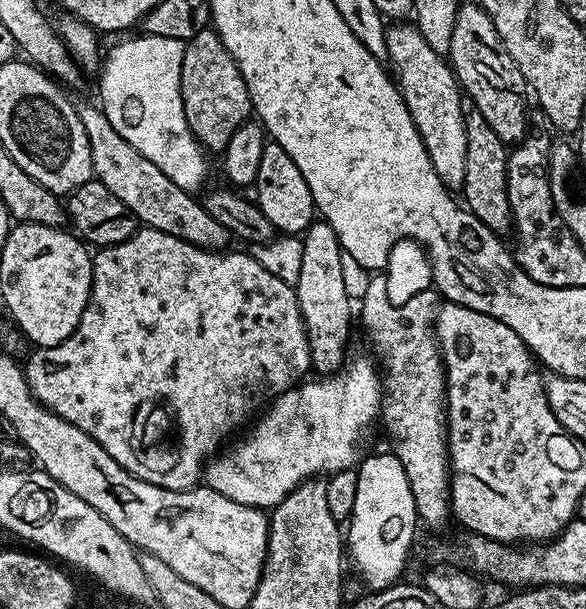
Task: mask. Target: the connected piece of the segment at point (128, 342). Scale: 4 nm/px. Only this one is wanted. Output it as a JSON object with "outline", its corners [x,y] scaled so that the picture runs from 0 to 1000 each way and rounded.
{"outline":[[[251,374],[234,376],[229,388],[193,404],[169,406],[157,425],[157,478],[150,488],[150,504],[140,512],[140,525],[133,525],[133,539],[126,539],[118,555],[96,568],[56,573],[48,594],[39,596],[51,644],[78,672],[106,683],[106,690],[123,700],[140,703],[140,709],[147,709],[184,747],[201,755],[215,775],[270,801],[329,803],[343,790],[352,754],[367,747],[391,724],[387,719],[394,716],[396,704],[401,700],[422,701],[452,672],[454,663],[507,632],[524,616],[519,612],[527,612],[532,599],[526,547],[503,475],[457,447],[440,427],[430,424],[428,415],[389,415],[350,411],[346,404],[304,394],[304,388],[290,388],[290,381]]]}

